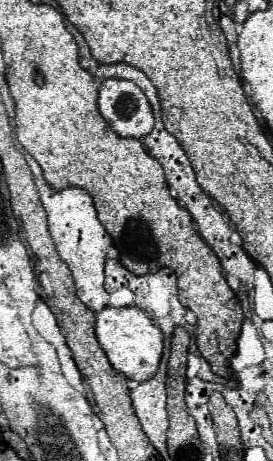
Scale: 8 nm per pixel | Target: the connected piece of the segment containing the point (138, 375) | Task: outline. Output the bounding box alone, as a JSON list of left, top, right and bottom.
[96,307,164,381]

